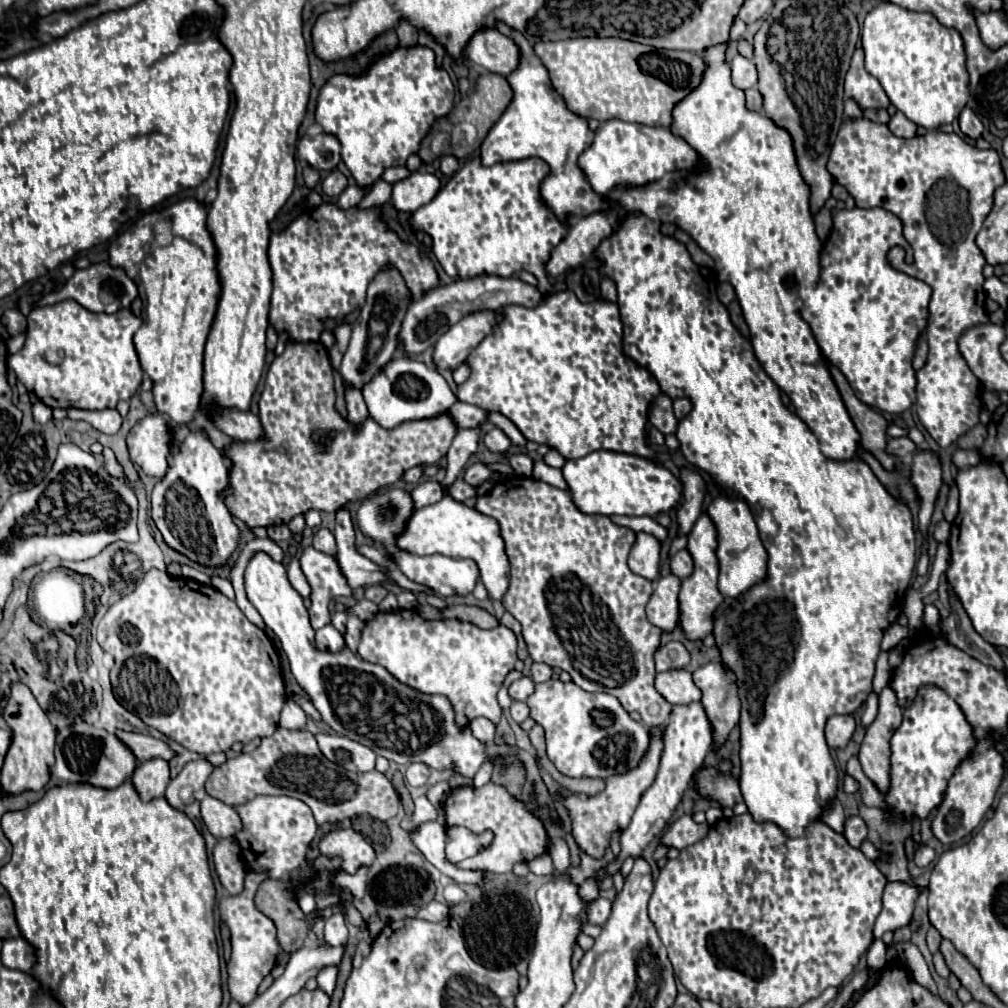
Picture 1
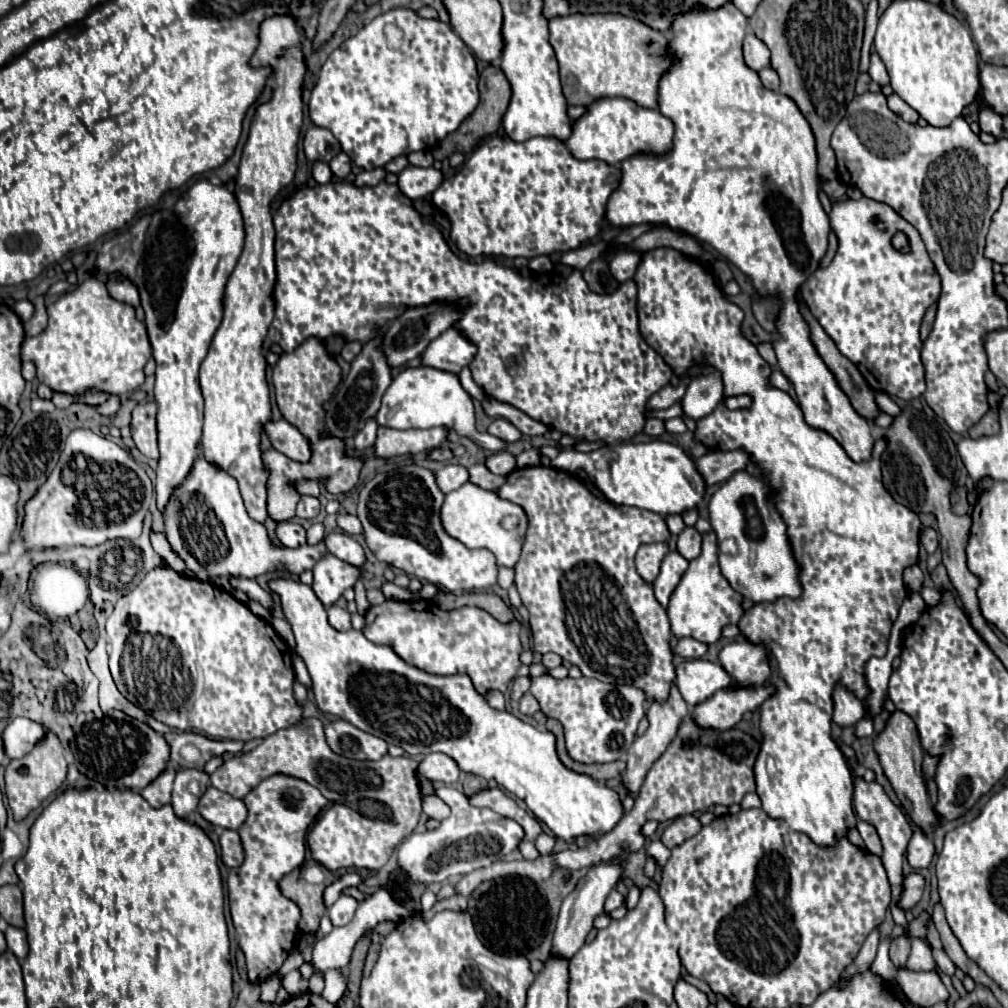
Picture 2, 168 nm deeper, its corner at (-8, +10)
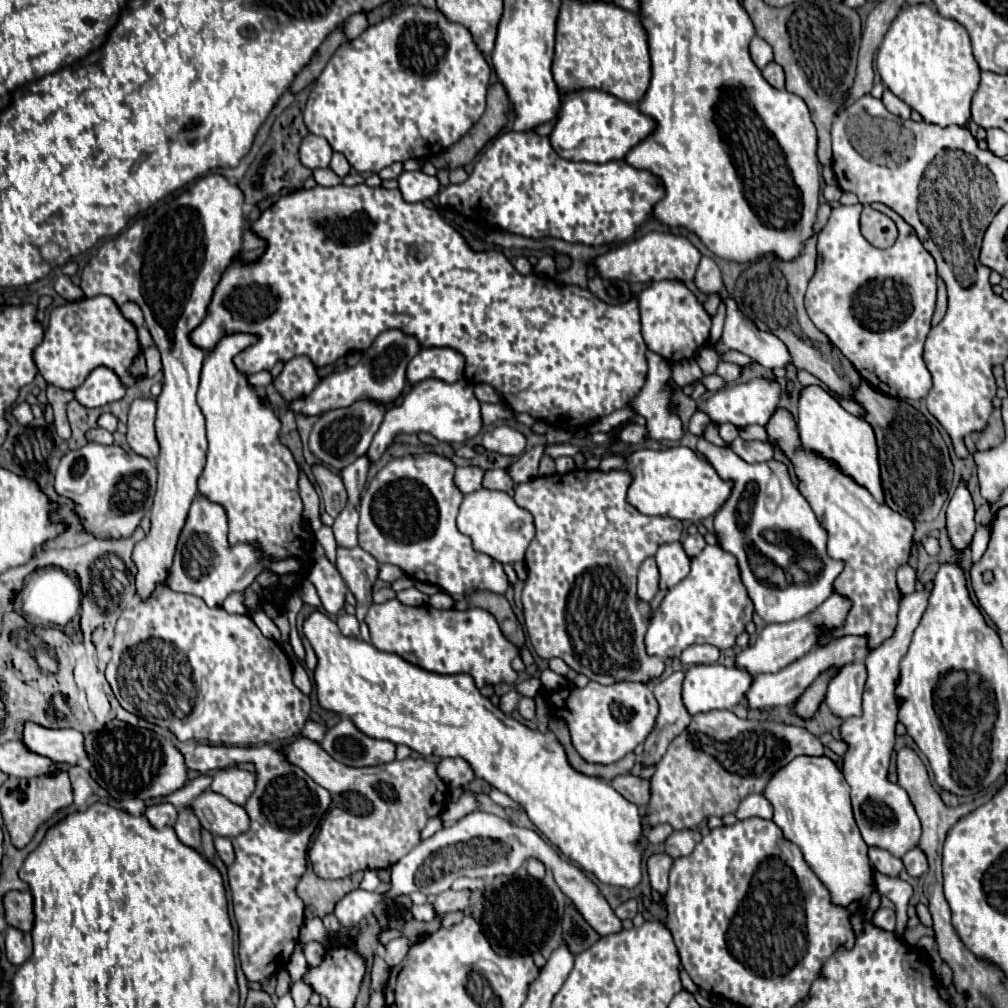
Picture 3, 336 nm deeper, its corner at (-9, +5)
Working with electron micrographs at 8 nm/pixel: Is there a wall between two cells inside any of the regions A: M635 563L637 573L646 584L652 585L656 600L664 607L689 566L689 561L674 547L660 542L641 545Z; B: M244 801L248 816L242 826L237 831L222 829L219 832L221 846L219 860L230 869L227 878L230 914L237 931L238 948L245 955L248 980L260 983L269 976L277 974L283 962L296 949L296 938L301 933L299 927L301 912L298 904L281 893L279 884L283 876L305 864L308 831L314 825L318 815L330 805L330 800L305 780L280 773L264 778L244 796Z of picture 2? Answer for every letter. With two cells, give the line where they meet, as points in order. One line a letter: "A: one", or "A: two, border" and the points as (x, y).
A: two, border (671, 548), (660, 561), (658, 574), (652, 584)
B: two, border (237, 831), (242, 846), (243, 858), (237, 866), (230, 869)

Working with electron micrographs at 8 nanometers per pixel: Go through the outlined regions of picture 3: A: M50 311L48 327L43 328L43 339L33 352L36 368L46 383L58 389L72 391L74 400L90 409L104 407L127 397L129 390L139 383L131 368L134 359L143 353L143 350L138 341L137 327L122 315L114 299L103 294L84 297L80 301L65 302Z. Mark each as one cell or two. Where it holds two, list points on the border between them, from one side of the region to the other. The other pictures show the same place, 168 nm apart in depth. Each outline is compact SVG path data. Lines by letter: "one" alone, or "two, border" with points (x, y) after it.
A: two, border (128, 390), (109, 368), (101, 365), (95, 368), (73, 392)

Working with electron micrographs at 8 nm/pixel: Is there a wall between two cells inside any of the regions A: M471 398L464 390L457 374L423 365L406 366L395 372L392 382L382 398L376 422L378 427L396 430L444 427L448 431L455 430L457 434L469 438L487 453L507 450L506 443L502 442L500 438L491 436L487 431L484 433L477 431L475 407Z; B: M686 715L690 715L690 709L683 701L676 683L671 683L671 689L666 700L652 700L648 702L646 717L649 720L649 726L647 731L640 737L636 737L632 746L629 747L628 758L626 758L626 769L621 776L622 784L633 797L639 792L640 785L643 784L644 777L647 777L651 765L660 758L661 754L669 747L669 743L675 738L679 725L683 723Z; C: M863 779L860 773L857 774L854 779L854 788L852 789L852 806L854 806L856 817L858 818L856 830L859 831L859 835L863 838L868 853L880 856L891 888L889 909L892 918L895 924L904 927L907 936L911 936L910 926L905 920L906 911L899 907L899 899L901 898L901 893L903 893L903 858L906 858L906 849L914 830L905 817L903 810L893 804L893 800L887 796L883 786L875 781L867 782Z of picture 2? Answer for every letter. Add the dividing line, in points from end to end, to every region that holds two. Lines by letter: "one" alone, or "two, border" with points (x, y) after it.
A: one
B: one
C: two, border (858, 821), (863, 820), (874, 828), (882, 846), (880, 857)

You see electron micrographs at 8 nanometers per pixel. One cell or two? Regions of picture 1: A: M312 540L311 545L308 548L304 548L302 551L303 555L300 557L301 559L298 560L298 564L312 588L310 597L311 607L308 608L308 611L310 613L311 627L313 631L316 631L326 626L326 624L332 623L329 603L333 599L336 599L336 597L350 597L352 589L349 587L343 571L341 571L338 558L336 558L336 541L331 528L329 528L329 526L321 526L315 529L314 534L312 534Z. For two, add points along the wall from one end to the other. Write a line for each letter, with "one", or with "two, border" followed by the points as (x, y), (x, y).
A: two, border (311, 545), (314, 549), (335, 555)

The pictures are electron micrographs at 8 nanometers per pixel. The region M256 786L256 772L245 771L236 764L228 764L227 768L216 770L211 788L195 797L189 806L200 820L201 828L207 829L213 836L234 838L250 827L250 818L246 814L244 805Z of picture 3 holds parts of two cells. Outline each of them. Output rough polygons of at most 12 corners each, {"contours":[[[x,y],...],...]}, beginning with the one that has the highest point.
{"contours":[[[236,764],[216,770],[211,790],[244,806],[256,772]],[[211,788],[189,803],[201,828],[234,838],[250,827],[244,806]]]}

